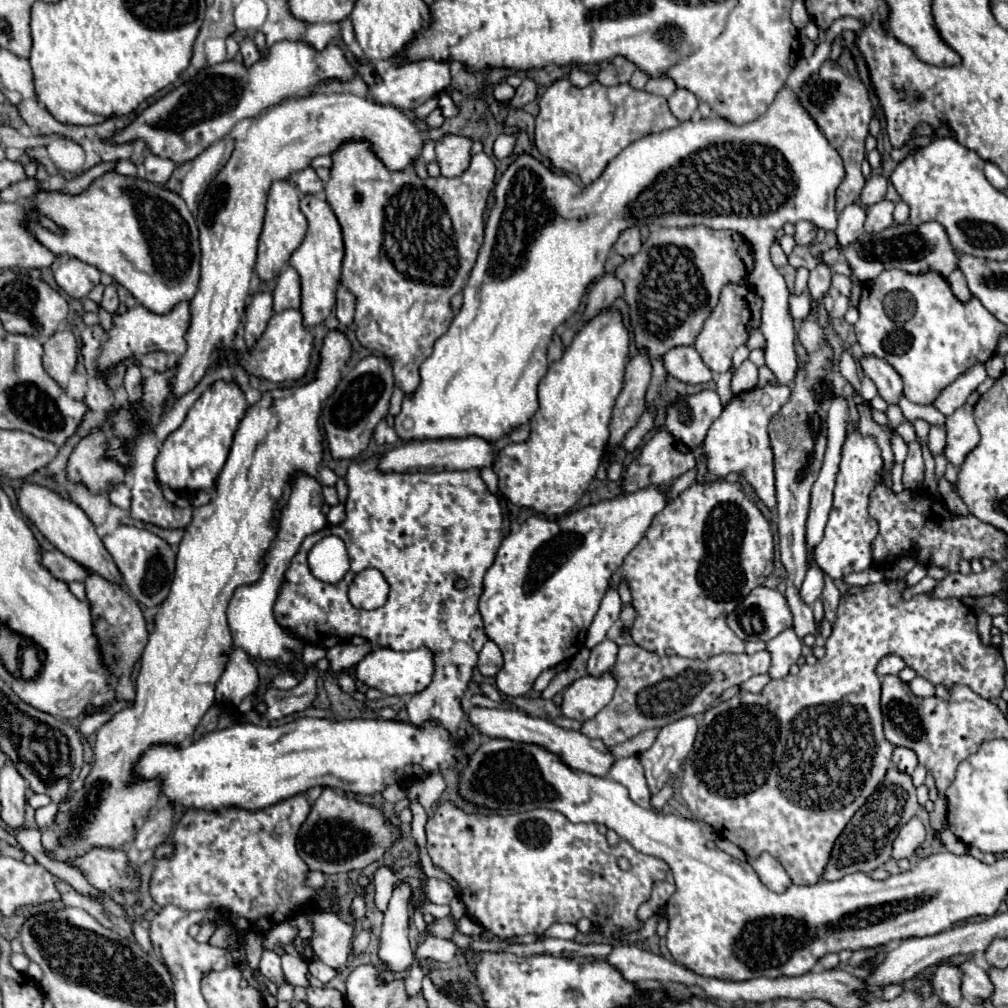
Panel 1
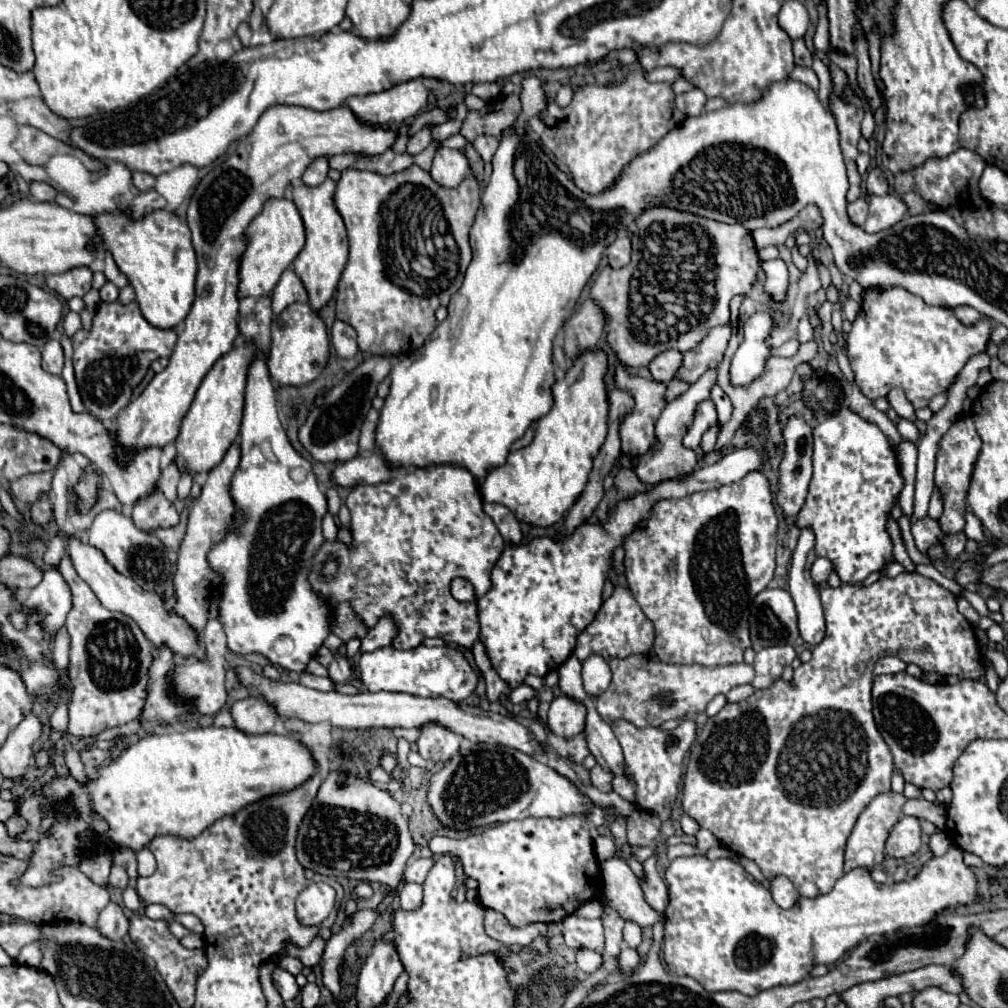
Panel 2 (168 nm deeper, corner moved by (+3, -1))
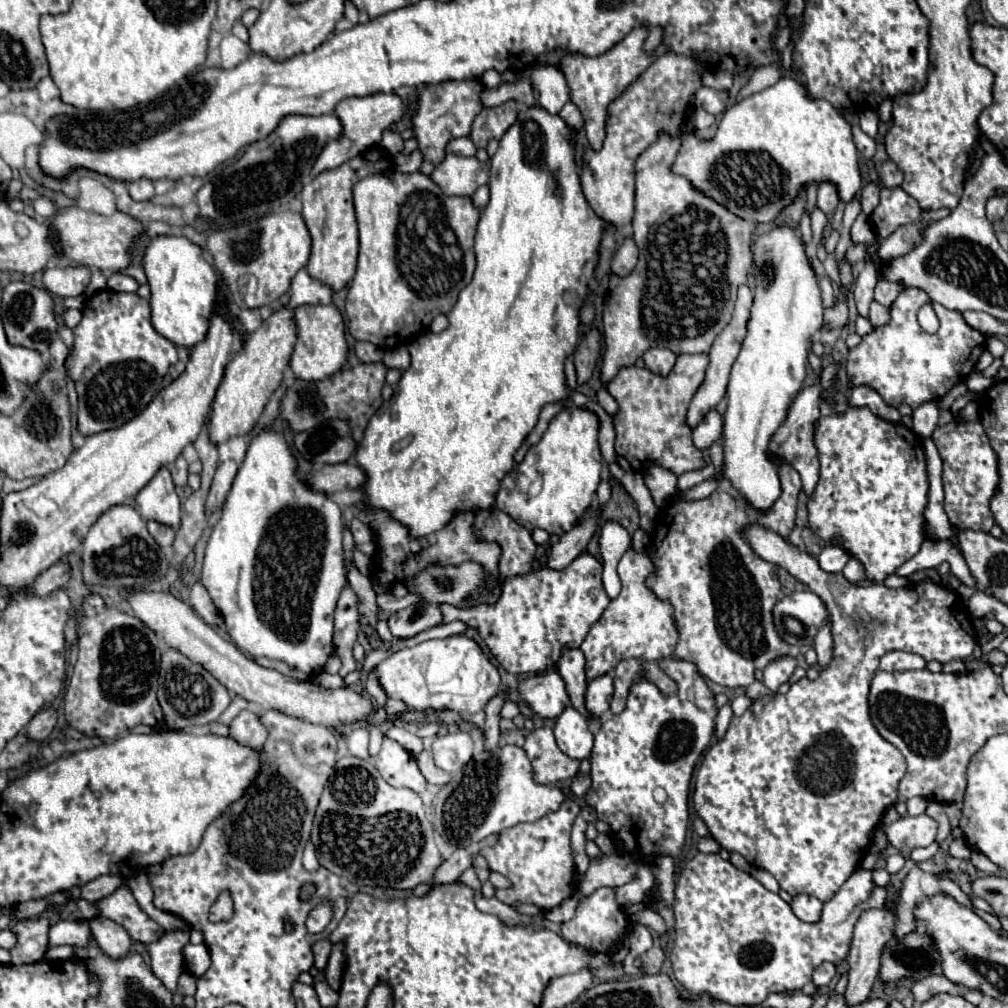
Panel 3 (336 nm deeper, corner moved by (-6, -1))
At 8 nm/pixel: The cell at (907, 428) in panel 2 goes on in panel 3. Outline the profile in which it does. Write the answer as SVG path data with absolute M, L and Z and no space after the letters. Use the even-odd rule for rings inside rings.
M952 421L944 427L938 427L932 441L936 443L938 453L944 461L944 511L950 523L958 529L974 529L988 533L994 525L990 499L998 489L998 463L980 421Z

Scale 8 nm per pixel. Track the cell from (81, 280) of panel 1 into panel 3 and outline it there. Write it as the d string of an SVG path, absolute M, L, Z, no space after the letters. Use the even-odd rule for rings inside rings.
M56 265L44 271L44 287L58 297L78 297L90 283L90 269L84 265Z

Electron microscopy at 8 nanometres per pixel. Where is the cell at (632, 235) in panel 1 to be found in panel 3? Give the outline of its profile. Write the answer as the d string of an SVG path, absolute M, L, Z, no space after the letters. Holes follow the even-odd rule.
M624 239L624 243L618 247L612 259L612 273L618 277L626 277L632 273L638 261L638 247L634 239Z

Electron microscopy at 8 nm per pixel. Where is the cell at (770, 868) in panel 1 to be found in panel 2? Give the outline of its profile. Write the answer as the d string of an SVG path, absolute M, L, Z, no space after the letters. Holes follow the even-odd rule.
M777 875L777 877L769 879L769 883L771 883L771 895L773 895L775 903L781 905L783 909L793 907L795 901L797 901L797 897L801 897L797 893L797 889L793 887L793 883L787 877L783 877L783 875Z

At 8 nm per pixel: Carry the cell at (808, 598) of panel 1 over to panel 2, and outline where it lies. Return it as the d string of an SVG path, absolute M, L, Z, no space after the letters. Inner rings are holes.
M817 557L817 559L815 559L815 563L813 563L813 567L811 567L813 583L815 583L815 585L823 585L823 583L827 581L827 577L829 577L829 573L831 573L831 571L833 571L831 561L829 561L829 559L825 559L825 557Z

